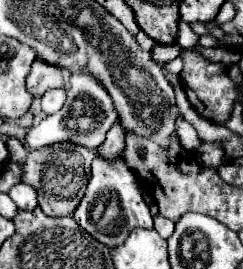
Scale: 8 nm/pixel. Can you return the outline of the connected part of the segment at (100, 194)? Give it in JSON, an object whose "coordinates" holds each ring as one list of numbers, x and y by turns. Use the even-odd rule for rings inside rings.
{"coordinates":[[98,156,92,162,92,178,88,182,84,200,74,212,74,218,88,234,92,234,98,242,106,246,122,244,124,236,128,236,132,228,152,228,152,214,148,204,144,202,138,176,122,160,106,164,106,160]]}

